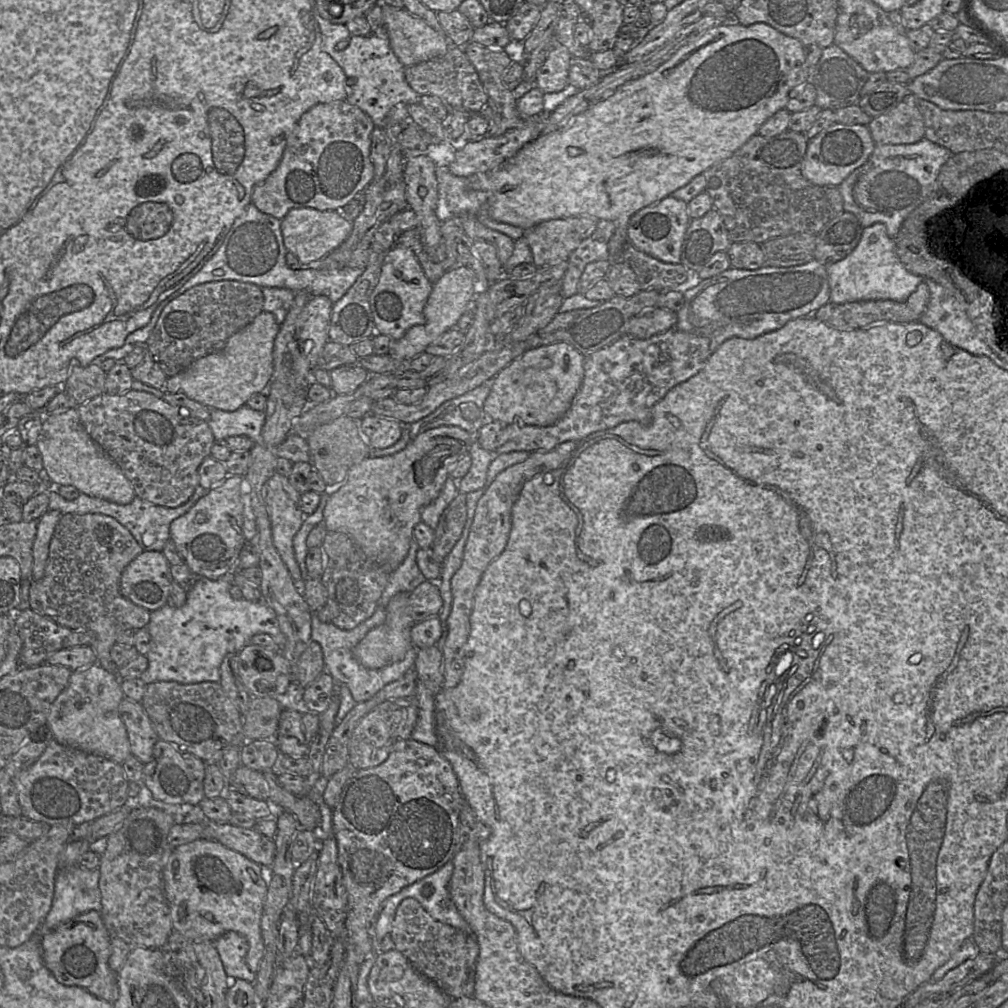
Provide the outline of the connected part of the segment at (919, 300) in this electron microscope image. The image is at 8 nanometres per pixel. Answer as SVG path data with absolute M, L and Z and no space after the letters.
M922 282L904 302L894 300L867 300L843 304L829 302L817 309L811 316L838 330L859 329L876 322L912 322L917 321L925 312L929 297L929 288L925 282Z

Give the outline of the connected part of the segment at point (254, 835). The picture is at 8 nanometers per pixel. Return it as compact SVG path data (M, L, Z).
M209 819L204 824L208 839L237 851L261 866L271 867L275 858L275 842L256 829L242 828Z

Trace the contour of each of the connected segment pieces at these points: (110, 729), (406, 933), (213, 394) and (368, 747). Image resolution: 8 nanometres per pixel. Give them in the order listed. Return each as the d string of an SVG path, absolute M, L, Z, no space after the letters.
M98 663L72 671L68 685L55 699L47 716L46 725L53 739L122 764L131 752L127 730L119 713L124 698L120 682L117 673L105 670Z
M413 898L403 900L388 934L413 967L432 980L439 989L452 999L470 996L475 987L475 962L479 945L473 935L440 923L432 918Z
M262 311L249 325L232 335L223 349L197 359L185 371L168 377L166 391L183 393L209 408L235 411L257 393L266 393L274 372L274 341L280 325L275 316Z
M413 698L390 699L366 714L354 729L348 745L349 763L357 770L377 767L395 750L397 745L410 739L417 722L418 708Z

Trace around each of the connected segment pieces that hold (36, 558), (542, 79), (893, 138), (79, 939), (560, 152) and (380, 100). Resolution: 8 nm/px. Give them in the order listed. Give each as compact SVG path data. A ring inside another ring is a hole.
M48 510L38 520L37 532L33 544L33 581L40 580L44 575L49 555L50 542L55 527L60 521L62 515L63 514L58 510Z
M556 44L549 51L546 61L538 71L537 87L544 93L556 93L570 85L569 69L573 56L569 50Z
M909 92L893 109L871 119L868 128L876 144L912 144L925 137L917 99Z
M90 910L46 932L41 940L41 952L45 966L59 983L79 986L112 1003L118 999L118 974L108 964L111 943L100 912Z
M734 20L713 27L695 41L681 47L655 71L626 82L617 88L610 97L575 116L566 127L548 134L541 134L534 141L525 144L500 167L486 172L489 173L488 190L486 190L489 215L495 221L508 223L524 230L528 230L541 222L560 218L592 216L599 220L610 220L615 225L615 232L608 243L608 261L611 265L624 262L622 250L626 242L629 241L628 224L636 212L670 196L674 191L688 184L695 176L702 174L714 164L731 157L749 138L758 133L765 121L779 110L785 109L789 100L789 92L793 88L805 85L808 81L810 81L810 67L806 62L805 46L796 38L789 37L766 23L744 26Z
M316 8L315 17L322 34L324 51L337 62L346 76L346 101L364 111L377 128L385 127L387 116L398 122L409 123L408 108L420 103L421 95L408 84L406 67L393 52L384 24L383 30L377 30L369 36L356 36L345 24L332 23L319 16ZM342 40L348 40L349 44L345 49L337 50L336 44Z

